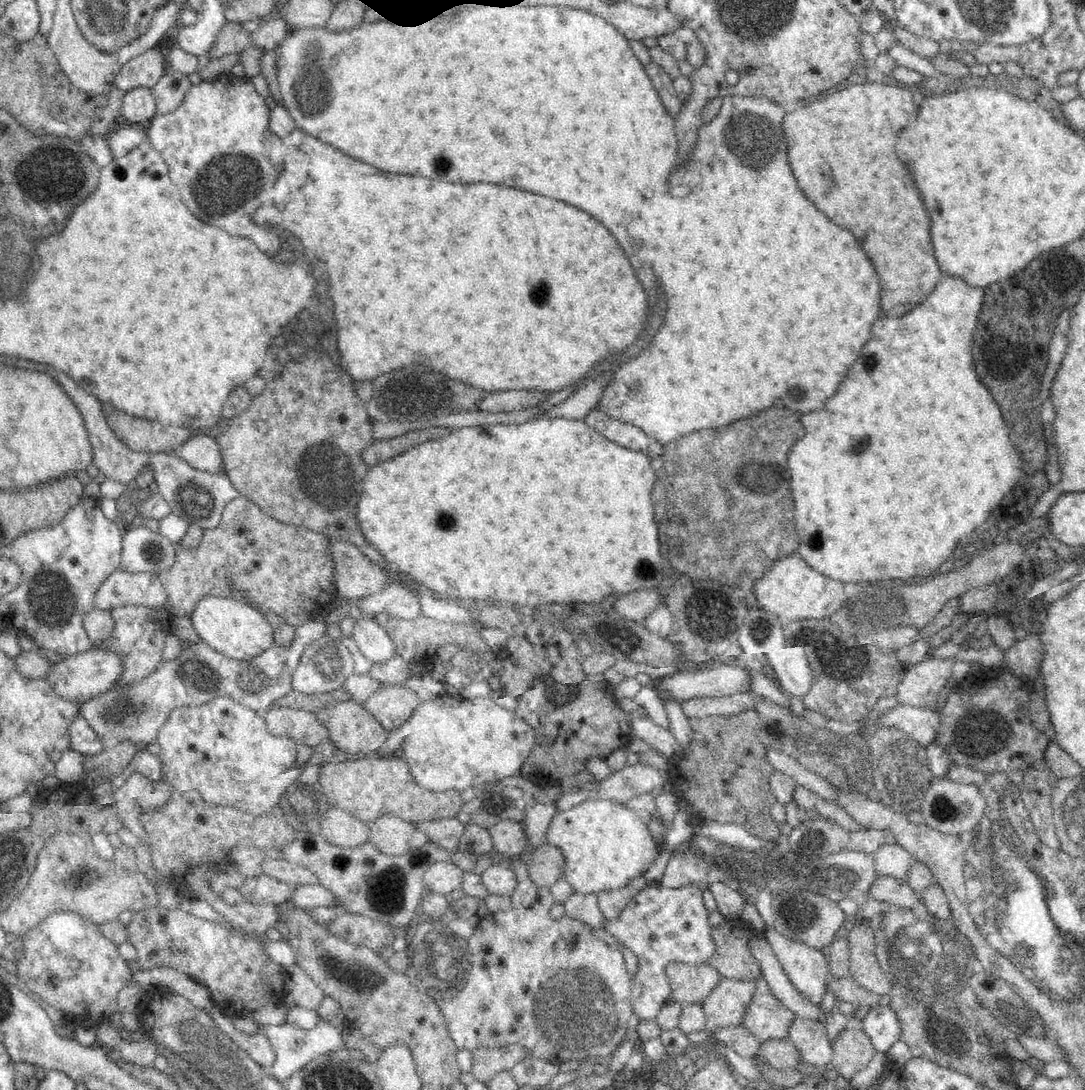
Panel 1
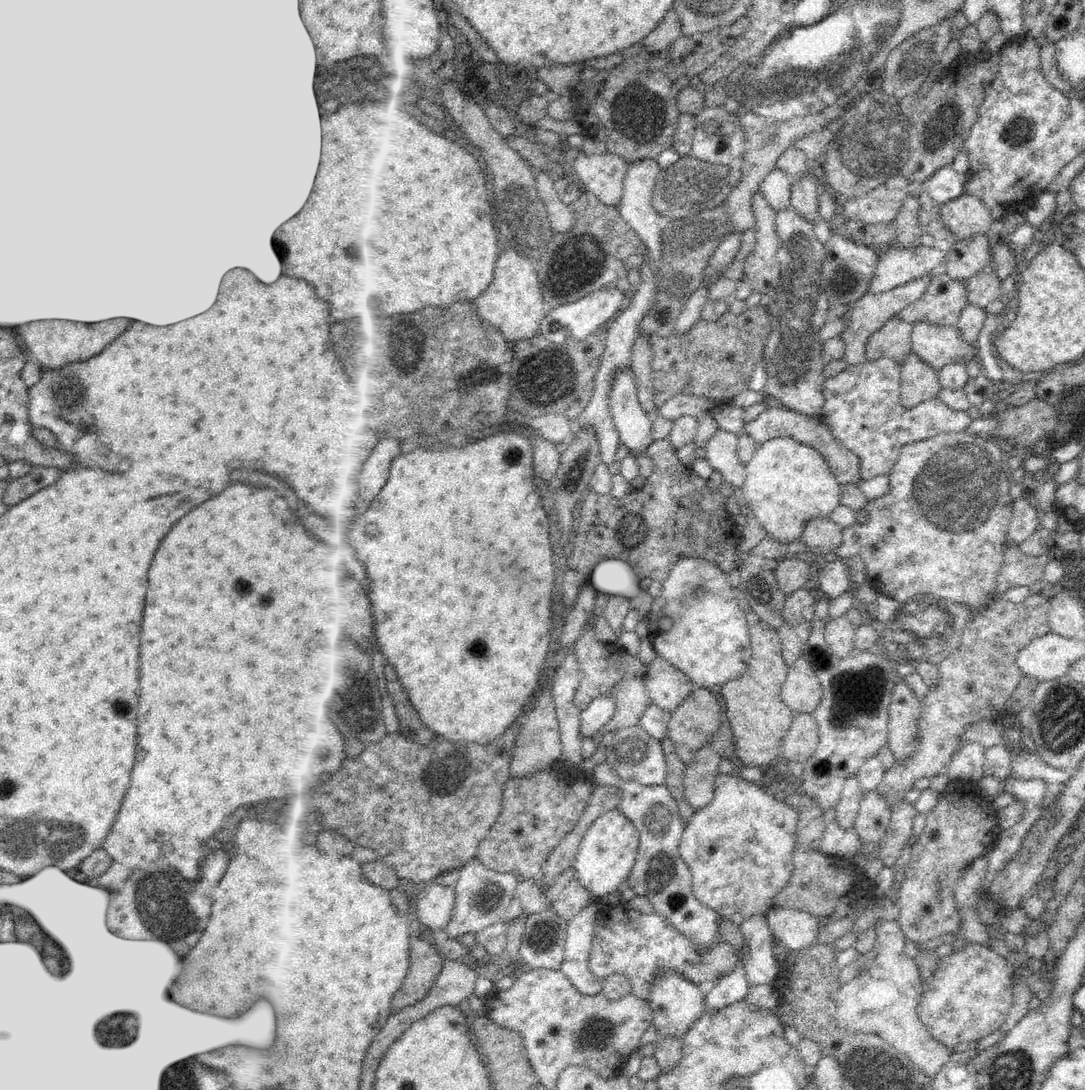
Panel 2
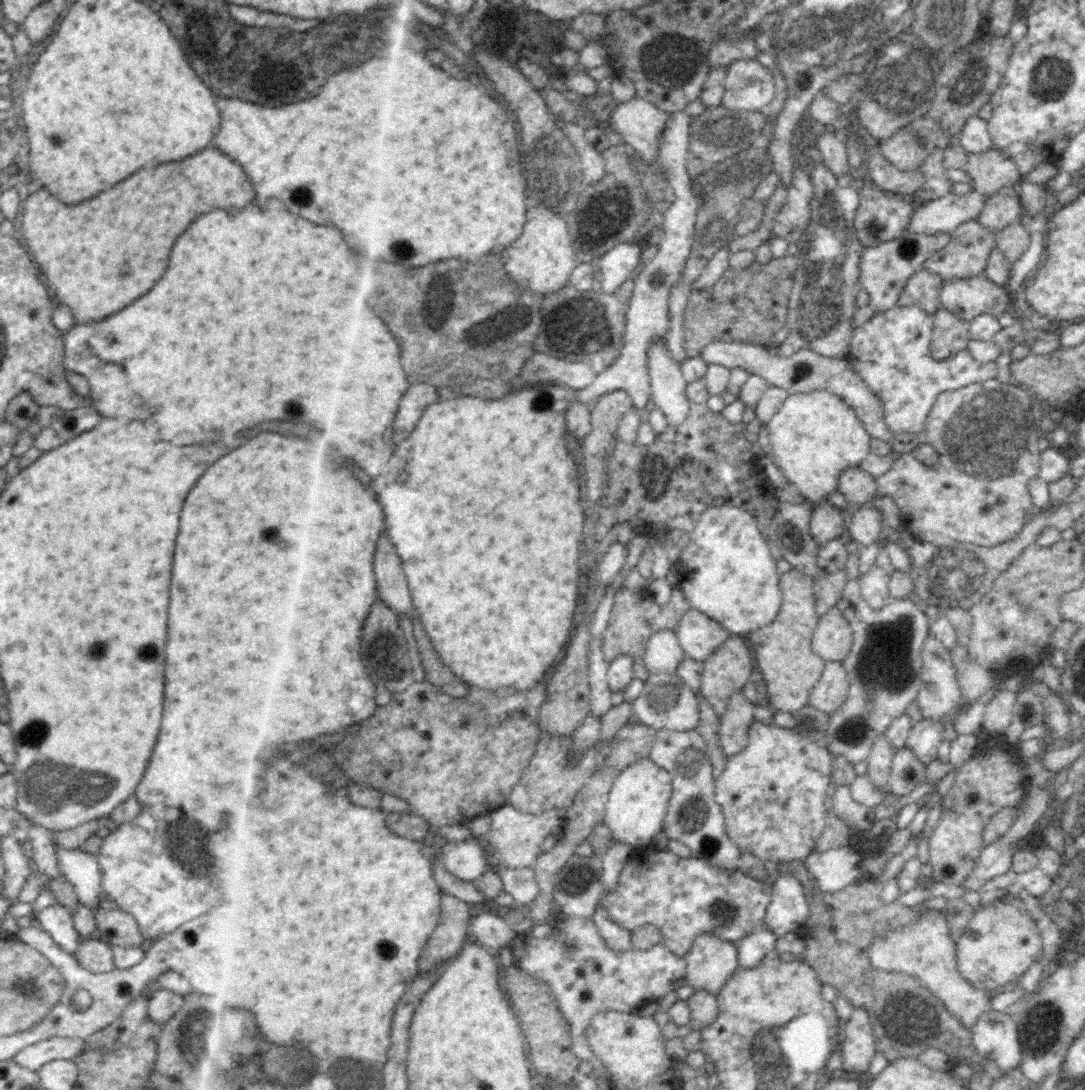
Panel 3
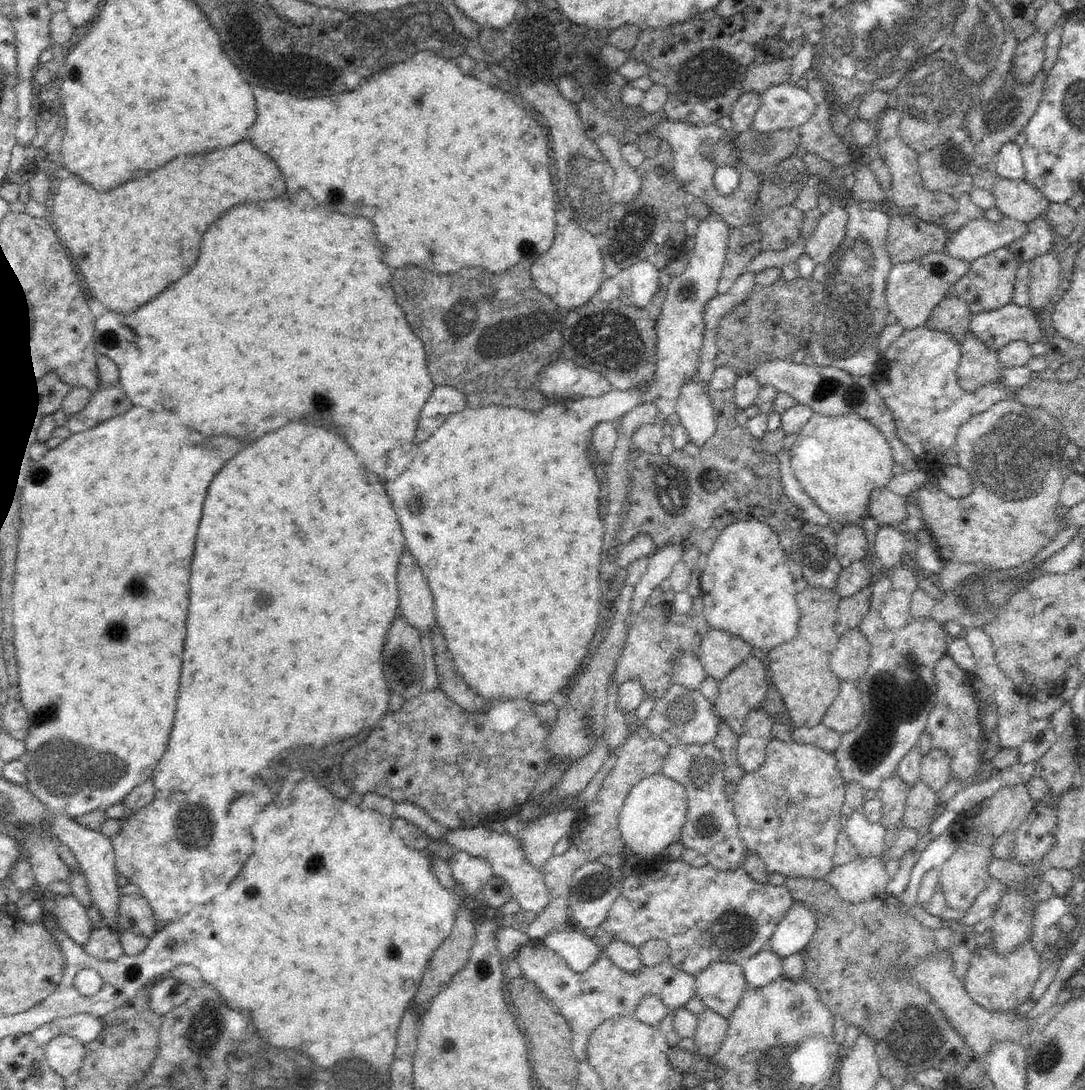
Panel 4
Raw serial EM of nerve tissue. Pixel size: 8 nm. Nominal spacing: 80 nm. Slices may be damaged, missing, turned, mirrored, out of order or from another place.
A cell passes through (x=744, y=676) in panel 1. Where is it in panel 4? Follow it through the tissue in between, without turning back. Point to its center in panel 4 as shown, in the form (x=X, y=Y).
(x=697, y=417)

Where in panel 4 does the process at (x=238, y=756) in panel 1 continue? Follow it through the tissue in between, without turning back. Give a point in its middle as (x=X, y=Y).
(x=790, y=811)

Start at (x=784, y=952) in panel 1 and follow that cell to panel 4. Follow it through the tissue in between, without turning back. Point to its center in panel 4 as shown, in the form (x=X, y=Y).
(x=980, y=237)

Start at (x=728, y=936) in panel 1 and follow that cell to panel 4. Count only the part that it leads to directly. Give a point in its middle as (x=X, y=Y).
(x=952, y=315)

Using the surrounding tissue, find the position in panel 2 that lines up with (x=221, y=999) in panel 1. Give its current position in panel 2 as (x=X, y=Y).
(x=983, y=841)

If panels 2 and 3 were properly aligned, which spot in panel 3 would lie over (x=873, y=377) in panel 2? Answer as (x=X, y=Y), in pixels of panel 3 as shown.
(x=903, y=324)

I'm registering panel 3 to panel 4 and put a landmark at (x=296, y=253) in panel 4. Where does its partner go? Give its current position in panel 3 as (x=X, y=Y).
(x=265, y=265)

